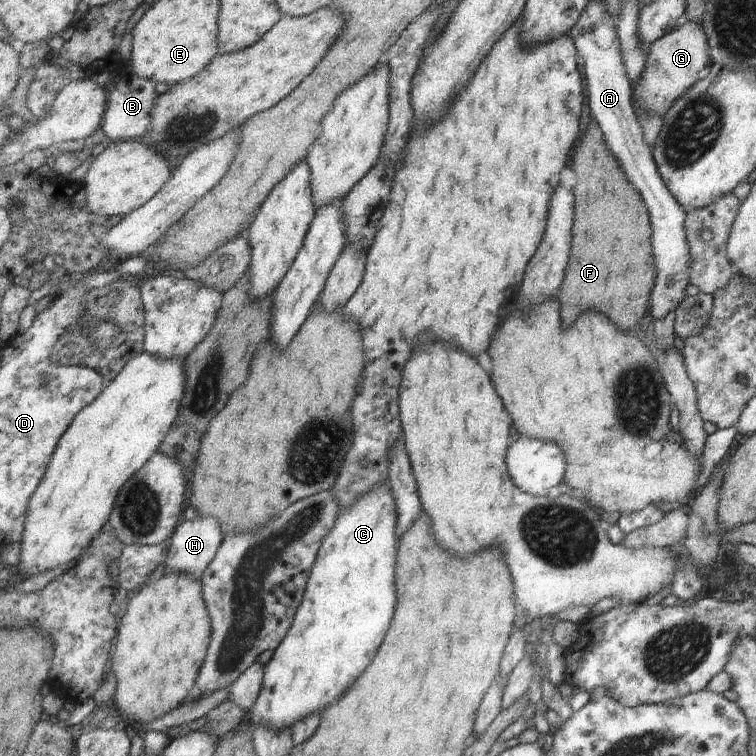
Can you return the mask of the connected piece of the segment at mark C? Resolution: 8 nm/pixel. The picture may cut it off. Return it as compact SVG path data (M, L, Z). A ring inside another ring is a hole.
M390 483L375 486L353 506L338 514L336 525L317 553L312 576L296 620L285 640L273 651L266 665L263 690L253 707L251 720L273 729L293 727L310 713L329 708L353 688L356 680L372 665L393 622L397 608L397 501Z

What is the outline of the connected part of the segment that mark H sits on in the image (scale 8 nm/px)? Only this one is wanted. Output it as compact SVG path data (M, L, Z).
M196 517L181 522L170 538L164 572L191 574L202 580L223 541L221 523L216 518Z

